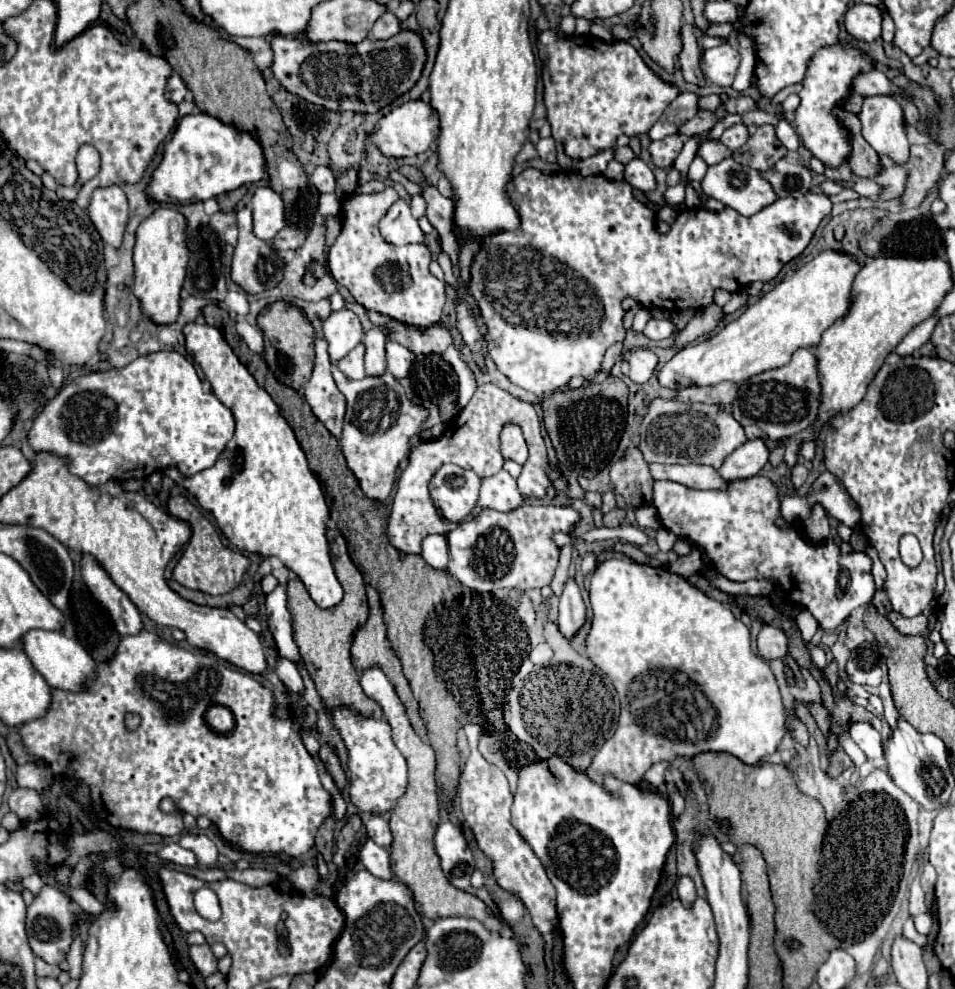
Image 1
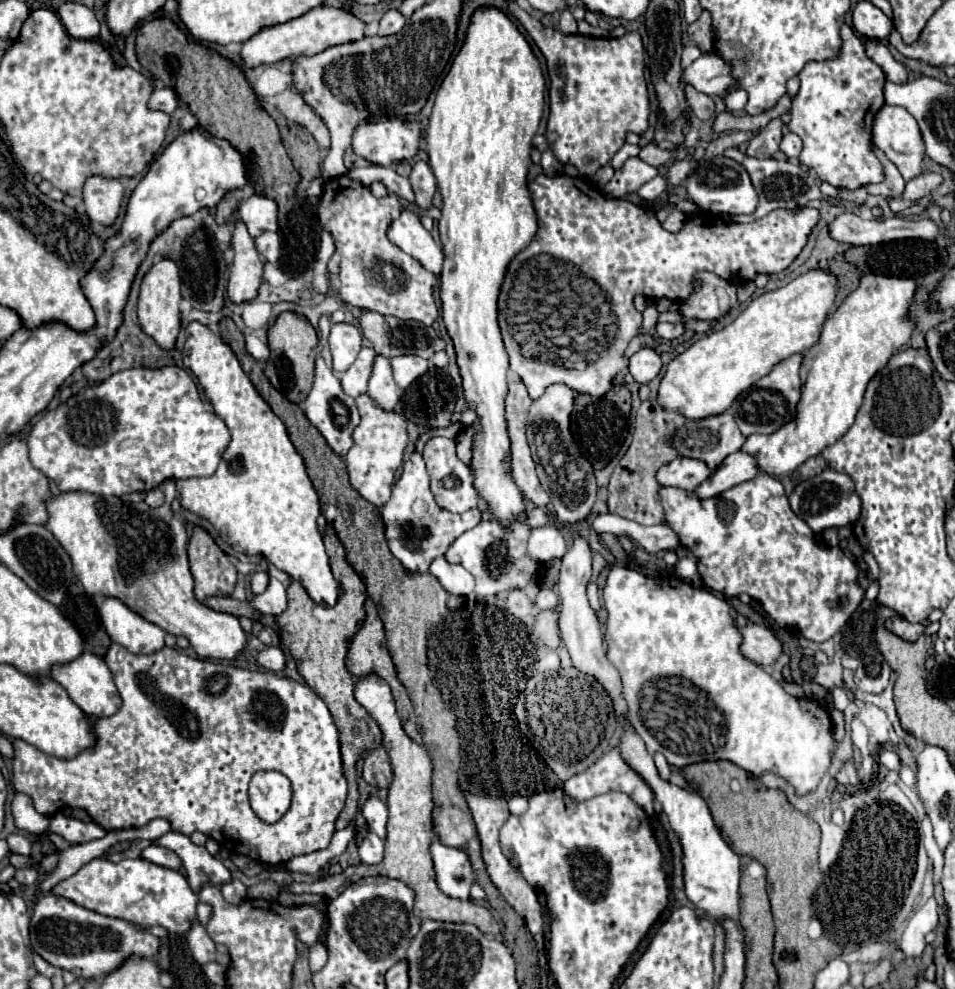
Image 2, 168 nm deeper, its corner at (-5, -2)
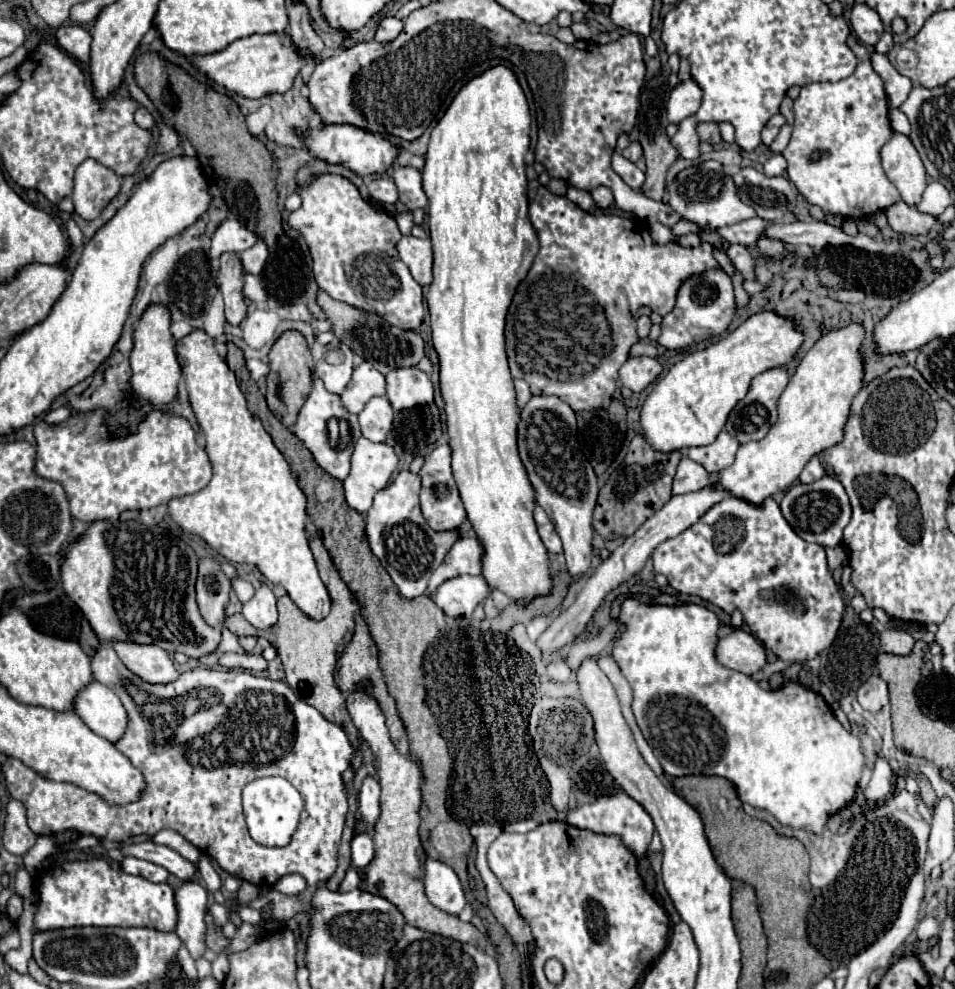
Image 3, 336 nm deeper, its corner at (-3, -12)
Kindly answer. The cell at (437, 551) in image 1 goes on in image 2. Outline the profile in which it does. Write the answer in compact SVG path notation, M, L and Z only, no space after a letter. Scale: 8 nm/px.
M436 557L430 565L430 573L440 581L440 585L452 593L452 595L460 595L460 597L468 597L474 591L474 579L472 575L460 567L460 565L452 565L448 563L444 557Z

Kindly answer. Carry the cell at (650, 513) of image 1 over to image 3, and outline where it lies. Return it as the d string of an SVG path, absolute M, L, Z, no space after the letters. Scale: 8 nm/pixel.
M462 537L454 543L454 547L446 553L442 565L432 573L428 591L430 595L436 591L436 587L458 575L480 575L482 573L482 557L484 557L484 547L478 537Z

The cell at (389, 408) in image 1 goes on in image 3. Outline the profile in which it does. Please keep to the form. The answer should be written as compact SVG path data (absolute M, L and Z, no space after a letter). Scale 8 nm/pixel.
M360 437L358 443L356 443L356 449L352 453L352 469L350 469L348 477L344 479L344 491L346 491L348 505L352 509L356 509L358 513L366 513L372 507L374 495L388 485L396 467L398 467L398 455L396 455L392 445L372 443L370 439Z

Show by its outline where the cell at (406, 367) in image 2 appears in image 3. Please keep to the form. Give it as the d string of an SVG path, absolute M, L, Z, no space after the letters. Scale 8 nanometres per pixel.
M418 367L394 369L386 375L386 397L396 411L432 401L432 381Z

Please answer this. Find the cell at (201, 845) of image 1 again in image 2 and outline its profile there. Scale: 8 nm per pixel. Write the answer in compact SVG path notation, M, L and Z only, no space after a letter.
M168 831L162 837L154 839L152 843L166 847L180 857L182 867L188 877L188 883L194 893L198 893L208 883L210 885L224 885L224 883L232 881L230 871L216 857L212 857L204 847L194 845L190 841L190 837L186 837L182 833Z

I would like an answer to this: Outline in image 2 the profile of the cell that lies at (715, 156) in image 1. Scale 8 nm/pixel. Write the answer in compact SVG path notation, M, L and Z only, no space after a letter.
M728 149L724 155L738 161L748 171L752 185L756 187L760 201L758 201L758 207L754 211L754 217L764 217L774 209L788 209L788 207L796 207L800 203L808 203L812 199L822 197L816 181L808 175L808 171L796 163L790 163L788 159L782 159L782 161L778 161L778 159L754 159L754 157L748 157L746 153L742 153L740 149Z

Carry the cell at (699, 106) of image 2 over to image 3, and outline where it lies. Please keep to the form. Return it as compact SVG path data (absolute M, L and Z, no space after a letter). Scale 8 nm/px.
M698 123L696 131L698 131L698 137L700 137L700 141L712 143L712 145L720 143L720 139L722 139L722 137L720 137L720 131L718 131L718 125L716 125L716 123Z

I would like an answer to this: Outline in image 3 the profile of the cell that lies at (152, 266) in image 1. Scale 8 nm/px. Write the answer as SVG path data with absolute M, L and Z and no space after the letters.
M150 303L134 331L134 349L130 353L130 383L140 401L148 401L152 405L170 403L178 395L180 365L176 361L176 339L170 333L170 323L170 309L164 303Z

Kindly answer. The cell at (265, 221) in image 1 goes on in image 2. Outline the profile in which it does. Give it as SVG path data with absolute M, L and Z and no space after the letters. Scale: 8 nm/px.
M252 195L242 199L234 211L234 219L242 221L252 237L262 235L264 231L278 231L278 205L264 195Z

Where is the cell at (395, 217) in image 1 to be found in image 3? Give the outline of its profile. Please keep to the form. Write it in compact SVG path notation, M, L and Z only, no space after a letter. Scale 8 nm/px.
M406 235L398 241L400 259L408 265L412 277L428 287L432 283L432 243L430 239L418 239L414 235Z

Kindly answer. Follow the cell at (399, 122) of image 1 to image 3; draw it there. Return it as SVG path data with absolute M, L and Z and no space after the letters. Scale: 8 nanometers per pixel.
M326 125L316 131L308 129L304 133L304 141L306 141L306 149L312 155L316 155L318 159L322 159L326 163L340 163L360 177L382 175L398 159L398 145L394 145L392 141L382 137L380 133L370 133L364 129L352 127L352 125Z

